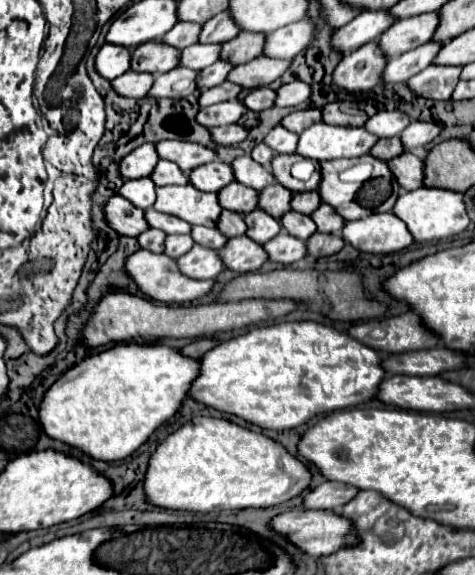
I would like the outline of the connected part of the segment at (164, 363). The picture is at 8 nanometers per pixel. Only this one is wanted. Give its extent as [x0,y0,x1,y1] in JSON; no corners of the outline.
[39,343,197,461]

